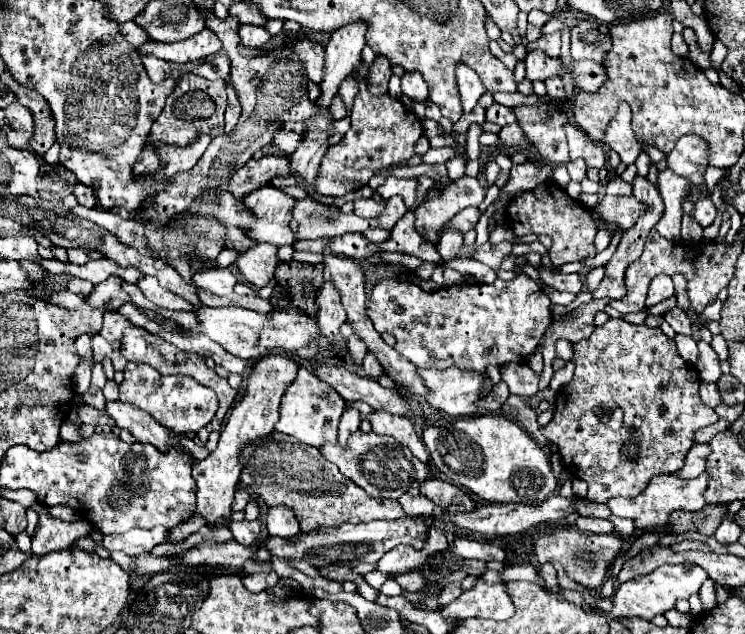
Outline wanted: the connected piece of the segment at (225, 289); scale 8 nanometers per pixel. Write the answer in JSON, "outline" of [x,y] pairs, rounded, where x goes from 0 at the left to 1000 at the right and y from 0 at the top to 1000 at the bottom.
{"outline":[[[285,423],[285,426],[277,426],[277,429],[260,432],[258,445],[266,454],[279,457],[290,467],[303,467],[303,464],[311,461],[311,454],[317,448],[317,435],[306,423]]]}

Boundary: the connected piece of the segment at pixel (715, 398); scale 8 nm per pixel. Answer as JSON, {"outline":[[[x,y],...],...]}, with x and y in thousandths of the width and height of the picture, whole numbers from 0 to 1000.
{"outline":[[[941,603],[938,618],[942,632],[954,644],[962,642],[969,634],[962,606],[960,604]]]}

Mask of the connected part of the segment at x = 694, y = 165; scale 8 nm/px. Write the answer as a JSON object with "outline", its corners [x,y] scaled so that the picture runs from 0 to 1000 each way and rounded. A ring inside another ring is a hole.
{"outline":[[[929,211],[926,215],[915,215],[910,221],[910,227],[905,230],[905,240],[897,243],[897,265],[902,271],[913,274],[913,278],[921,278],[929,287],[929,297],[934,297],[934,293],[945,290],[945,265],[950,262],[948,246],[950,246],[950,227],[942,218],[929,215]]]}

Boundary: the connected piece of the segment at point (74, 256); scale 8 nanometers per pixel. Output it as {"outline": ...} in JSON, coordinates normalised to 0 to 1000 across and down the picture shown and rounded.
{"outline":[[[91,391],[91,413],[97,416],[115,416],[121,407],[134,407],[132,397],[123,397],[121,394],[110,394],[110,391]]]}

